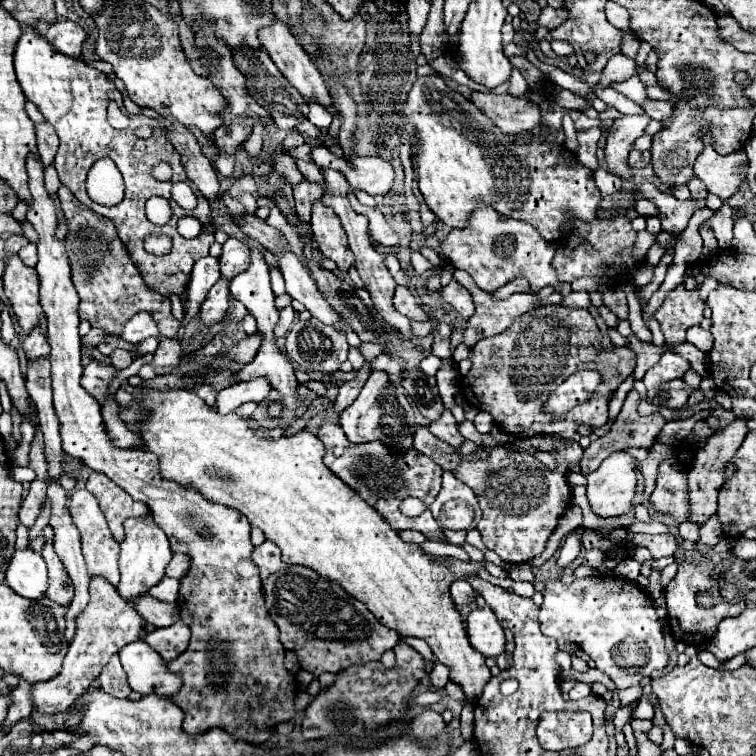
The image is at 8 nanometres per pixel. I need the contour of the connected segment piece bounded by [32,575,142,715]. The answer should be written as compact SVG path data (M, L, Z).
M100 575L90 579L90 603L76 617L76 635L64 659L64 667L58 677L46 683L32 685L32 709L46 715L66 713L86 693L88 685L100 675L102 667L110 661L110 657L116 655L126 643L138 639L140 625L142 617L136 613L136 609L132 609L124 599L118 597L108 579Z

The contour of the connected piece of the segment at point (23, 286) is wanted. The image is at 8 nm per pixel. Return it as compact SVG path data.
M20 257L6 259L4 293L12 305L18 325L24 333L40 329L46 335L46 313L40 305L40 283L36 269L26 267Z

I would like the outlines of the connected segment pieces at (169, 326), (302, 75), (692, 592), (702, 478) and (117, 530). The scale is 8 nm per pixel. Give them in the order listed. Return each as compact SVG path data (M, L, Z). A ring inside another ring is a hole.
M60 187L58 199L68 225L68 235L64 243L70 261L72 283L80 295L80 319L90 321L92 327L104 329L106 335L120 337L124 323L130 321L136 313L146 311L156 321L160 335L174 339L180 329L180 321L170 313L170 299L146 289L138 269L130 261L128 251L116 233L114 221L104 219L98 213L90 211L86 205L78 203L74 195L66 191L66 187Z
M276 21L274 25L266 27L260 31L260 39L262 39L262 45L264 49L268 51L270 59L276 63L276 67L280 69L280 73L290 81L290 85L304 97L306 103L318 103L322 107L330 107L332 105L332 97L324 85L324 79L320 75L320 71L312 65L308 53L302 49L302 45L296 41L294 35L290 35L290 31L286 29L284 23Z
M710 559L680 563L676 577L664 589L664 599L666 599L666 605L668 605L668 623L670 623L672 637L680 643L692 643L692 645L708 643L714 637L714 631L724 617L740 615L746 609L746 603L742 603L742 599L738 603L726 603L722 599L722 595L718 591L718 575L714 575ZM698 591L706 591L706 593L712 595L712 607L710 609L704 609L696 601Z
M738 415L734 423L722 427L720 431L716 431L712 437L706 439L706 445L696 453L694 463L688 469L688 503L690 503L690 515L688 521L696 523L696 525L704 525L712 515L716 515L718 511L718 491L724 485L724 471L726 465L730 463L730 459L734 457L734 453L738 451L738 447L742 445L744 437L748 433L746 427L746 417Z
M92 473L86 483L86 489L98 499L98 505L118 543L124 541L124 521L128 517L140 519L150 515L150 509L144 503L134 501L124 489L120 489L102 473Z

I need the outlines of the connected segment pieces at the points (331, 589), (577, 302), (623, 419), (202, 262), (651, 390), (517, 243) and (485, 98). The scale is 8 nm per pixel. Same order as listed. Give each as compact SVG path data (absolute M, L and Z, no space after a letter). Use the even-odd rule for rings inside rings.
M264 541L252 551L252 561L260 569L266 607L270 617L280 629L280 641L284 649L298 655L300 667L312 675L340 673L354 663L380 661L382 653L394 649L400 635L382 623L358 603L354 597L340 591L338 585L318 577L316 571L306 567L290 567L282 563L276 543Z
M578 291L578 293L570 293L564 299L564 305L574 305L574 307L588 307L590 305L590 297L586 291Z
M632 389L632 391L626 395L624 407L622 407L620 415L616 417L616 421L612 423L610 431L608 431L604 437L592 441L592 445L584 451L584 457L582 457L582 463L580 463L580 473L582 473L582 475L588 475L590 471L596 471L596 463L602 463L602 461L604 461L610 453L614 453L614 451L628 449L628 447L650 449L650 447L654 445L654 439L658 437L658 433L660 433L662 425L666 423L666 419L664 419L664 417L642 417L642 415L638 415L638 411L636 411L638 403L640 403L640 395L638 395L636 389Z
M202 257L194 263L192 269L192 279L188 285L188 301L184 307L184 319L182 325L188 325L200 311L200 305L204 301L204 297L208 295L210 287L218 281L220 277L220 265L216 257Z
M664 353L662 359L660 359L660 363L656 363L652 369L648 369L646 375L644 375L644 379L642 379L644 385L646 385L646 389L648 389L648 399L650 399L650 403L662 405L662 403L656 399L656 397L660 395L660 393L656 391L656 387L660 387L660 385L664 385L664 383L668 383L668 381L672 381L672 379L682 377L688 369L690 369L690 363L688 363L684 357L680 357L680 355L676 355L676 353Z
M478 207L478 211L474 211L474 217L470 217L470 227L452 229L444 243L440 243L434 235L430 235L424 241L420 241L418 245L412 245L412 249L420 249L426 245L430 245L434 251L442 253L446 259L450 259L450 263L456 269L468 271L472 275L472 279L476 281L476 285L488 293L506 285L514 277L528 279L534 293L546 285L552 285L562 295L570 293L570 285L568 283L562 285L554 275L554 267L550 265L554 251L556 251L554 245L550 241L544 241L542 235L532 225L520 223L514 219L506 219L506 217L498 215L496 211L490 211L490 207Z
M474 93L472 103L482 109L506 135L530 131L540 123L540 109L528 99L514 99L512 95L484 95Z

